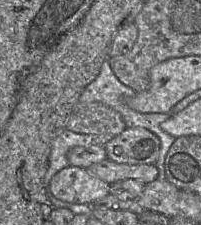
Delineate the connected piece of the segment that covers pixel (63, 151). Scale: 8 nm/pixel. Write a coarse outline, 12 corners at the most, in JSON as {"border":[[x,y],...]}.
{"border":[[63,130],[53,141],[44,179],[48,199],[52,177],[68,167],[77,146],[103,146],[115,136]]}

